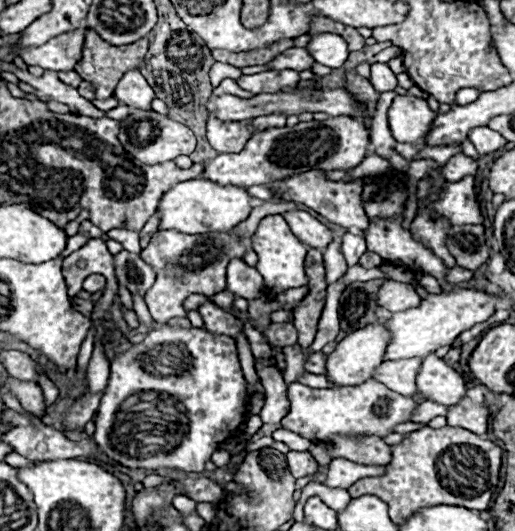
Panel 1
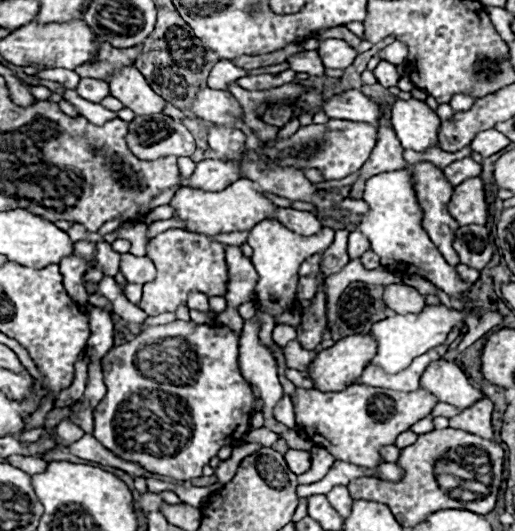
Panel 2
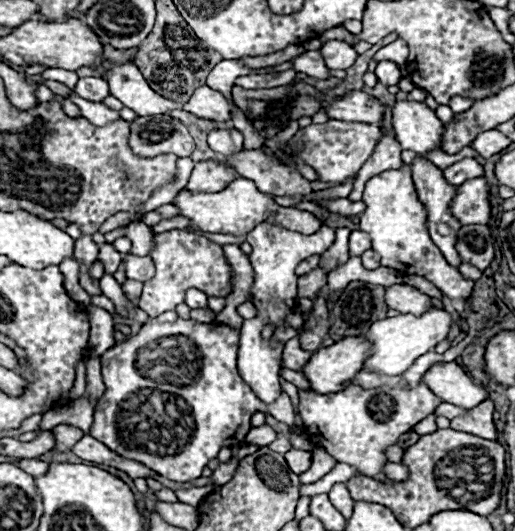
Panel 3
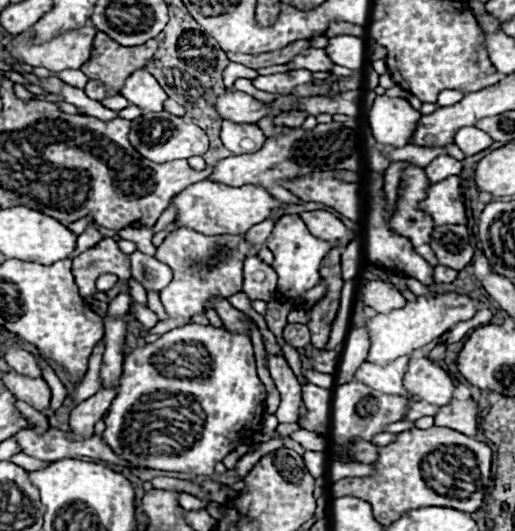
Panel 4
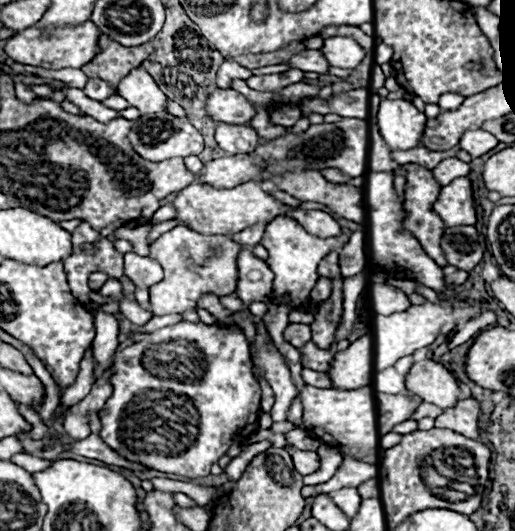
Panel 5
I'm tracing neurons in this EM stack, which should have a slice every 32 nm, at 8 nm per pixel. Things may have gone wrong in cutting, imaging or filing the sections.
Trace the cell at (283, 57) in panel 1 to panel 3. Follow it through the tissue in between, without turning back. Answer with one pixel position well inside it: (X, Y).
(310, 64)

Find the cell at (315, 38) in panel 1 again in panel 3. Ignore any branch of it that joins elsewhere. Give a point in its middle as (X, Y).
(338, 55)

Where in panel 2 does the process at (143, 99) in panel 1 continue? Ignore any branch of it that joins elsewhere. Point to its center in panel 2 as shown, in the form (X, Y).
(129, 87)

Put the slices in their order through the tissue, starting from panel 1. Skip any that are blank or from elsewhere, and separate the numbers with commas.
1, 4, 5, 2, 3

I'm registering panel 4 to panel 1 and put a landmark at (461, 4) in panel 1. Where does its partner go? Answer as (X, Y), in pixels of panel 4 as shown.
(446, 4)

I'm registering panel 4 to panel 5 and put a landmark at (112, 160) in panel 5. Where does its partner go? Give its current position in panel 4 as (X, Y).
(115, 160)

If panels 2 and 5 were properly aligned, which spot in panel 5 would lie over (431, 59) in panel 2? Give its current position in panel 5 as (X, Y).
(417, 59)

